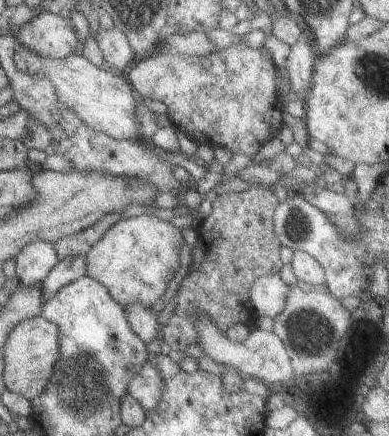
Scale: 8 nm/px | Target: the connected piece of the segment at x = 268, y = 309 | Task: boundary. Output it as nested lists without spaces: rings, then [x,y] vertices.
[[[277,274],[256,278],[248,289],[250,303],[256,317],[275,318],[286,305],[289,286]]]

